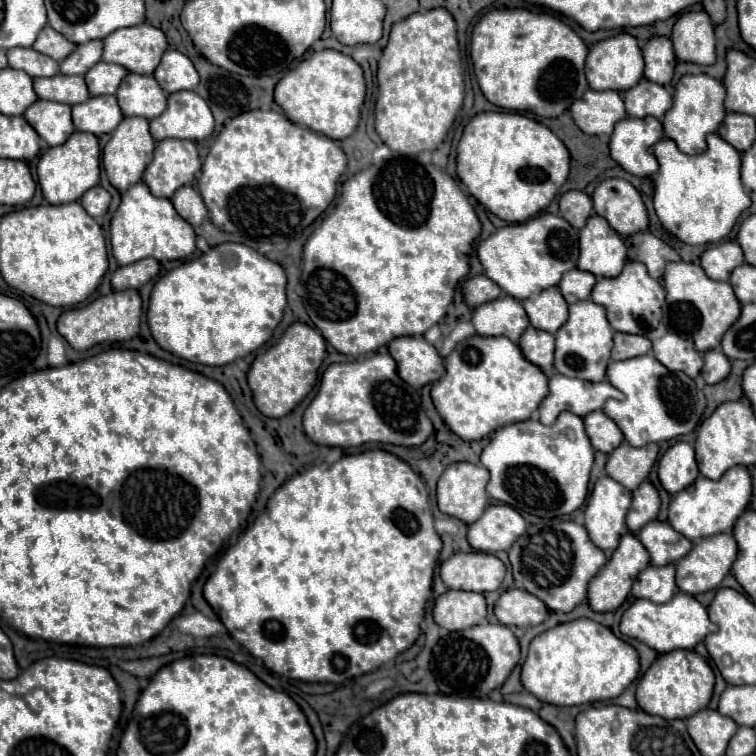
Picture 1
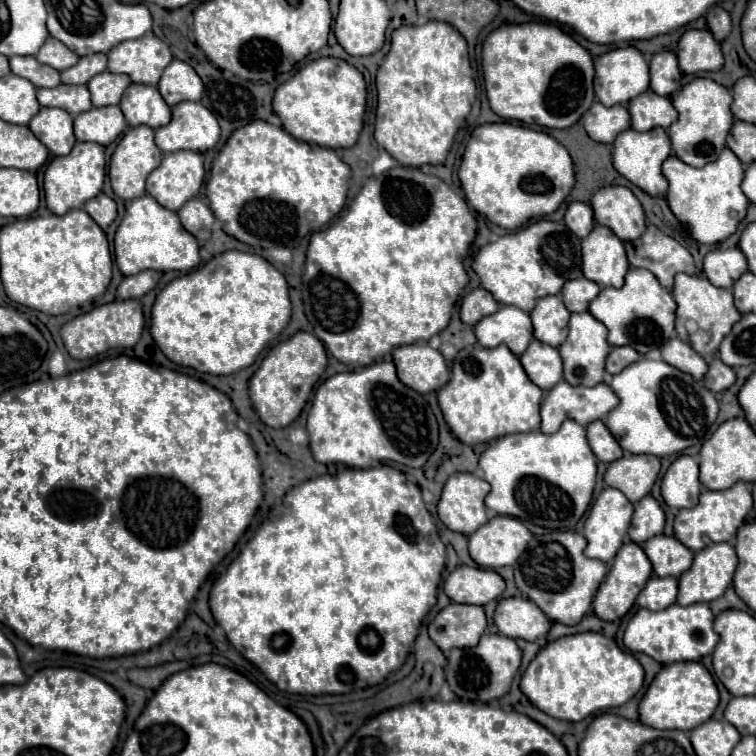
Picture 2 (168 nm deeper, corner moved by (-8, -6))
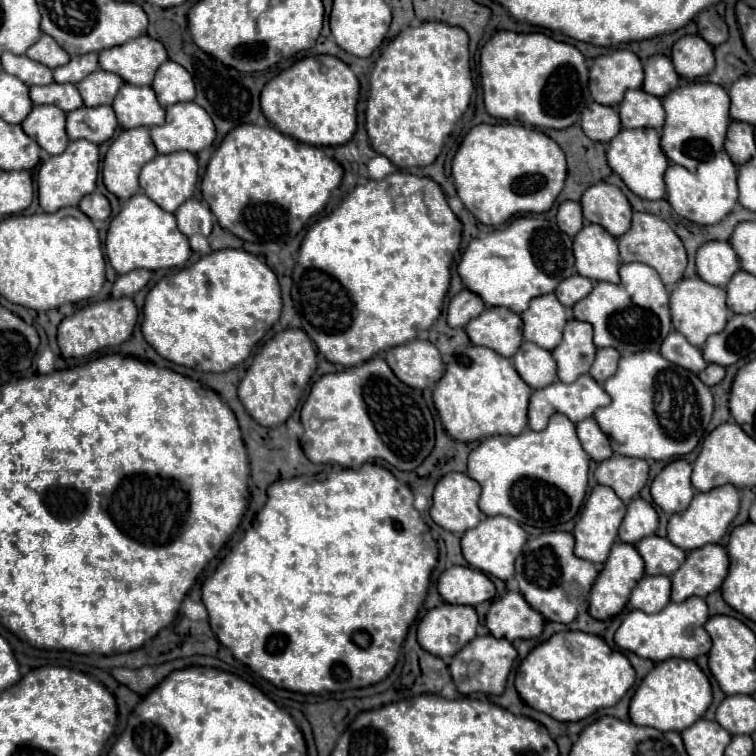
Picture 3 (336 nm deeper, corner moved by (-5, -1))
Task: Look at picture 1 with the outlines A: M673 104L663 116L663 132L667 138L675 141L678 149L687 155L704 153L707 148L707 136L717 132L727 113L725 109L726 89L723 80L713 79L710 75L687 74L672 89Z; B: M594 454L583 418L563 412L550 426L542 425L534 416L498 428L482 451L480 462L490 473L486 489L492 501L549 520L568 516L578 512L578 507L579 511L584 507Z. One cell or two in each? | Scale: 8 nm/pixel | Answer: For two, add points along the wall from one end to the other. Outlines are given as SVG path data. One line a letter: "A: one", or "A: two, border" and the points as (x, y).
A: one
B: one

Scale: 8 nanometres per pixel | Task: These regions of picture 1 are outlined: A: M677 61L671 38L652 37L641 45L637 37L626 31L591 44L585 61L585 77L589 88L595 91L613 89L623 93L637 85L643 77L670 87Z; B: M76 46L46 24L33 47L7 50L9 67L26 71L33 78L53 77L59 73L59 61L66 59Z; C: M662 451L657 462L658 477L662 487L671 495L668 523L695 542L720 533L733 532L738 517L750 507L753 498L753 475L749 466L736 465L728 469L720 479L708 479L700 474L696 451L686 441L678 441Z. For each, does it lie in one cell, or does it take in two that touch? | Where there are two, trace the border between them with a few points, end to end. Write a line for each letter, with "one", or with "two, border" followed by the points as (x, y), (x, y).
A: two, border (642, 45), (640, 50), (643, 60), (643, 76)
B: two, border (32, 47), (43, 54), (51, 56), (58, 62)
C: two, border (699, 473), (688, 486), (681, 488), (671, 496)

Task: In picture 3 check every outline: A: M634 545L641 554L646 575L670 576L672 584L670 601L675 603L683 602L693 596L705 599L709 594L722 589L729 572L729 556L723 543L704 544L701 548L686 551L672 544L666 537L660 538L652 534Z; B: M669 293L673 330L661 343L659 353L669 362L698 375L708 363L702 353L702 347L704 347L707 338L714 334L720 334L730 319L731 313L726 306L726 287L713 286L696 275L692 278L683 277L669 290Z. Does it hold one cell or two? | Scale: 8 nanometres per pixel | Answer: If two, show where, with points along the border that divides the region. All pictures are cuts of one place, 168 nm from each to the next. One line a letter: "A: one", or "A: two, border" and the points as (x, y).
A: two, border (686, 551), (685, 559), (669, 575)
B: two, border (673, 330), (678, 331), (690, 343), (701, 349)

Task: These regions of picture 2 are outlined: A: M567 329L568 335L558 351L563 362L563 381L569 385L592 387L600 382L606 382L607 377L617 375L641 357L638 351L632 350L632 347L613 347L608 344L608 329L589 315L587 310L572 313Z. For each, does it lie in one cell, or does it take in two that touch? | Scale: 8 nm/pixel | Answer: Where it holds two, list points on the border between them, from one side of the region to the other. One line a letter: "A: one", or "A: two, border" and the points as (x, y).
A: two, border (611, 346), (607, 352), (604, 364), (604, 370), (608, 376)

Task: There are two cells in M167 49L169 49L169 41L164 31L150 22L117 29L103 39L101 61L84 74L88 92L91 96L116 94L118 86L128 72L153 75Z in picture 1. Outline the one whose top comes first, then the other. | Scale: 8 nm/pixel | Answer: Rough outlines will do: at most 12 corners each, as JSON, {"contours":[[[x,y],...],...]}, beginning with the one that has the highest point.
{"contours":[[[145,22],[105,37],[101,60],[153,75],[169,41]],[[101,60],[84,74],[91,96],[112,95],[128,71]]]}

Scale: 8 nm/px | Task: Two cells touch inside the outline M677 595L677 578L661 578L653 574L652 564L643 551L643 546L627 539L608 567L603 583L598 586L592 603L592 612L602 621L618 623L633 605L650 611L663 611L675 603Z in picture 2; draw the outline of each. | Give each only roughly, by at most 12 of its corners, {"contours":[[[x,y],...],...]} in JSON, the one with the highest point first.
{"contours":[[[627,539],[598,586],[592,612],[618,623],[635,605],[652,564]],[[653,574],[635,605],[663,611],[675,603],[677,578]]]}

